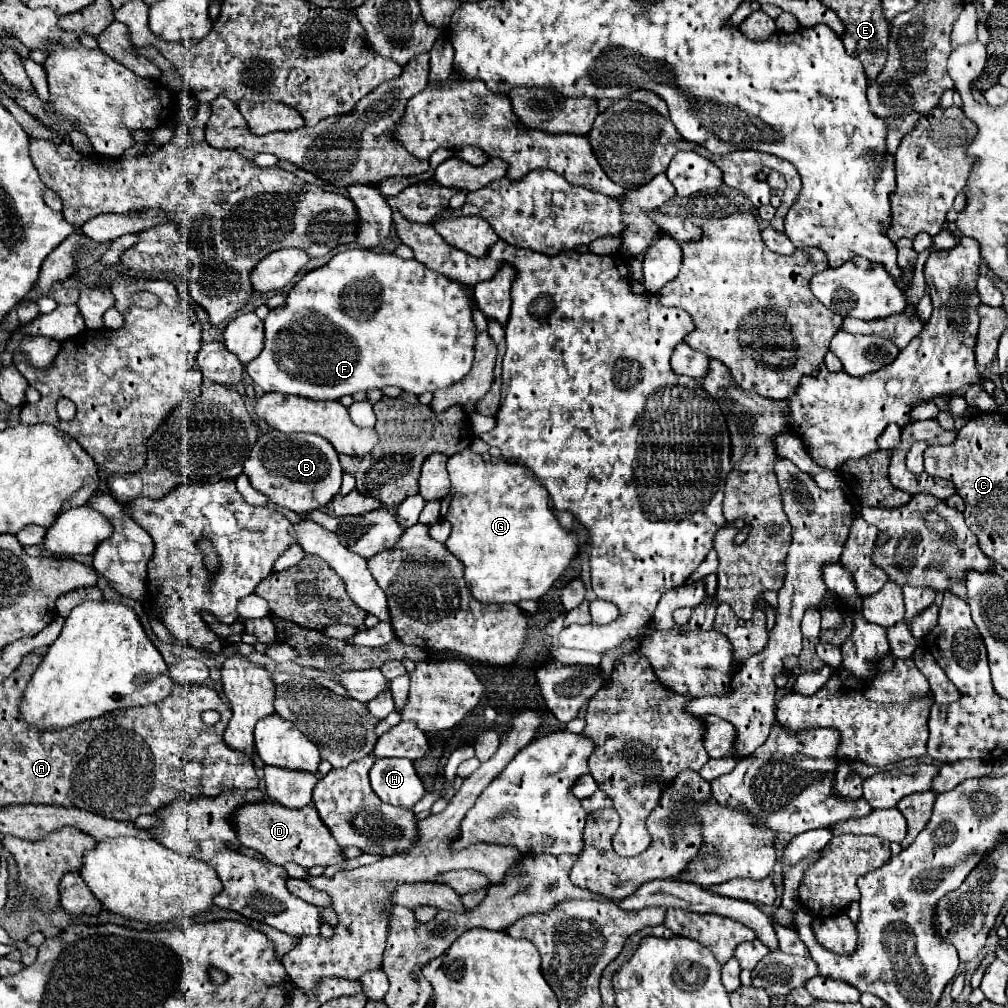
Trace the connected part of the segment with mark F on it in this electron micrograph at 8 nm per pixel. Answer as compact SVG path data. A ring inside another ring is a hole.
M351 249L351 251L337 253L327 265L305 273L301 281L289 291L285 305L269 311L269 315L265 317L265 347L259 357L249 361L247 373L253 379L253 383L259 385L265 393L269 391L291 393L291 395L301 395L301 397L319 399L319 401L333 401L333 399L341 399L343 395L353 395L357 391L367 393L369 389L383 389L383 387L401 387L403 391L413 393L413 395L421 395L425 391L435 393L437 389L457 383L461 377L469 373L471 363L473 363L475 333L477 329L471 321L471 301L461 283L451 281L443 277L441 273L427 269L419 265L417 261L405 261L397 255L383 255L383 253L373 253L367 249Z

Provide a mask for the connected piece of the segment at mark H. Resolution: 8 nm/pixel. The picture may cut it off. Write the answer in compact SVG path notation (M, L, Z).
M377 759L369 777L377 797L395 807L411 809L425 793L409 759Z

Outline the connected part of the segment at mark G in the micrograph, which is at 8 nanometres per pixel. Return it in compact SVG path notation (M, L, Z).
M470 449L451 455L447 471L451 475L451 493L443 499L443 503L449 503L443 519L453 525L453 531L445 545L465 565L465 581L473 597L483 603L517 603L545 595L577 555L577 535L559 525L549 509L545 489L523 467L511 465L503 457L483 461L481 455Z

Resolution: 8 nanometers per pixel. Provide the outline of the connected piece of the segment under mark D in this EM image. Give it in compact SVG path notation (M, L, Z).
M271 801L251 803L251 805L243 805L233 815L233 823L237 827L239 841L249 849L261 853L273 865L283 865L293 861L305 869L311 869L315 865L329 867L329 865L345 863L343 849L337 845L327 825L323 825L317 809L311 805L303 809L287 809Z

